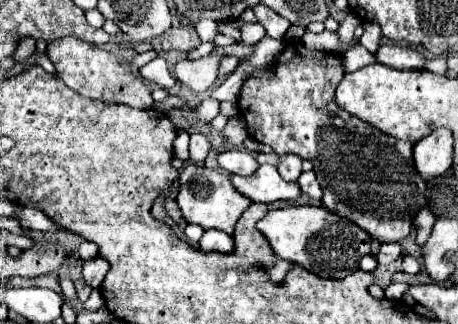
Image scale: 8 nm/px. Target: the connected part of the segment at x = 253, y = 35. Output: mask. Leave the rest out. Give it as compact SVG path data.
M257 22L255 24L245 24L245 26L241 26L241 38L237 42L245 44L245 46L251 46L251 44L259 42L263 36L265 36L265 30L263 30L261 24L257 24Z

